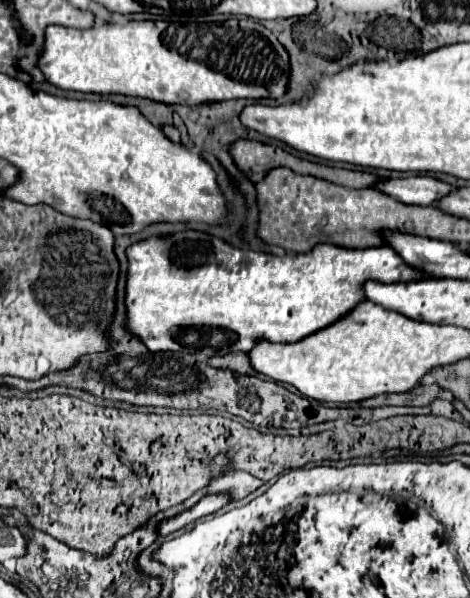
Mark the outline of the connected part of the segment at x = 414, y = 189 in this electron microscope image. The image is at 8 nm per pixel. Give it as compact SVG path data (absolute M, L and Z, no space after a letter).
M412 175L402 179L380 179L376 189L386 195L412 205L434 205L440 197L448 195L452 185L428 175Z

